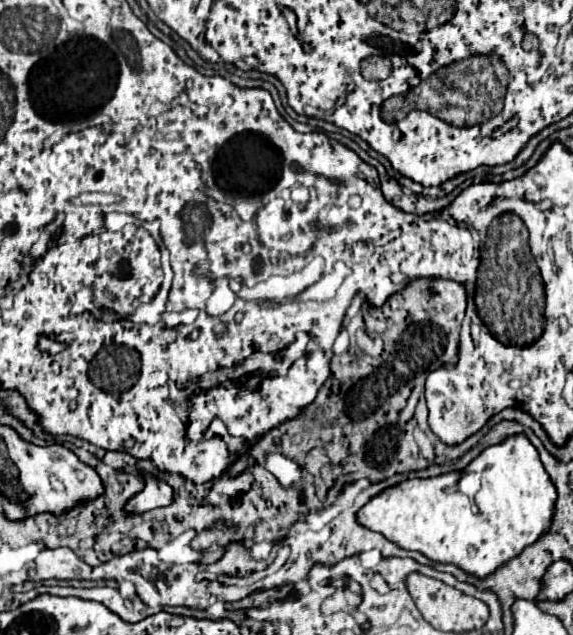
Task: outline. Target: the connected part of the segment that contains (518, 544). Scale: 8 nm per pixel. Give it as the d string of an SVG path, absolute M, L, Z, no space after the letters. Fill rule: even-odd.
M513 435L499 445L487 447L475 461L471 461L471 467L473 471L481 471L483 475L481 489L473 497L479 509L477 513L469 511L469 499L437 499L437 477L433 477L433 479L405 481L379 493L359 511L357 517L361 525L365 525L371 531L383 533L387 539L395 541L403 549L419 551L431 561L451 563L463 569L467 575L479 579L489 577L491 573L495 573L495 569L503 567L509 559L517 557L525 547L533 545L539 537L547 533L555 513L557 491L551 479L547 477L547 471L543 469L537 449L529 443L525 435ZM469 547L475 549L475 555L469 555Z

